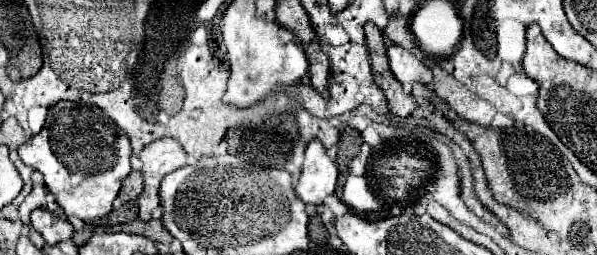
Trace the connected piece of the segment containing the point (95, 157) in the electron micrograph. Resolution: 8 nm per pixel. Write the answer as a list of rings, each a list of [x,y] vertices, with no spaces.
[[[59,102],[49,108],[43,130],[31,138],[31,142],[19,148],[19,158],[23,164],[39,170],[45,176],[45,184],[49,192],[55,196],[67,218],[81,218],[83,222],[93,222],[111,212],[113,200],[117,198],[123,180],[131,172],[131,144],[129,138],[119,134],[115,122],[97,106],[79,106],[75,102]]]

